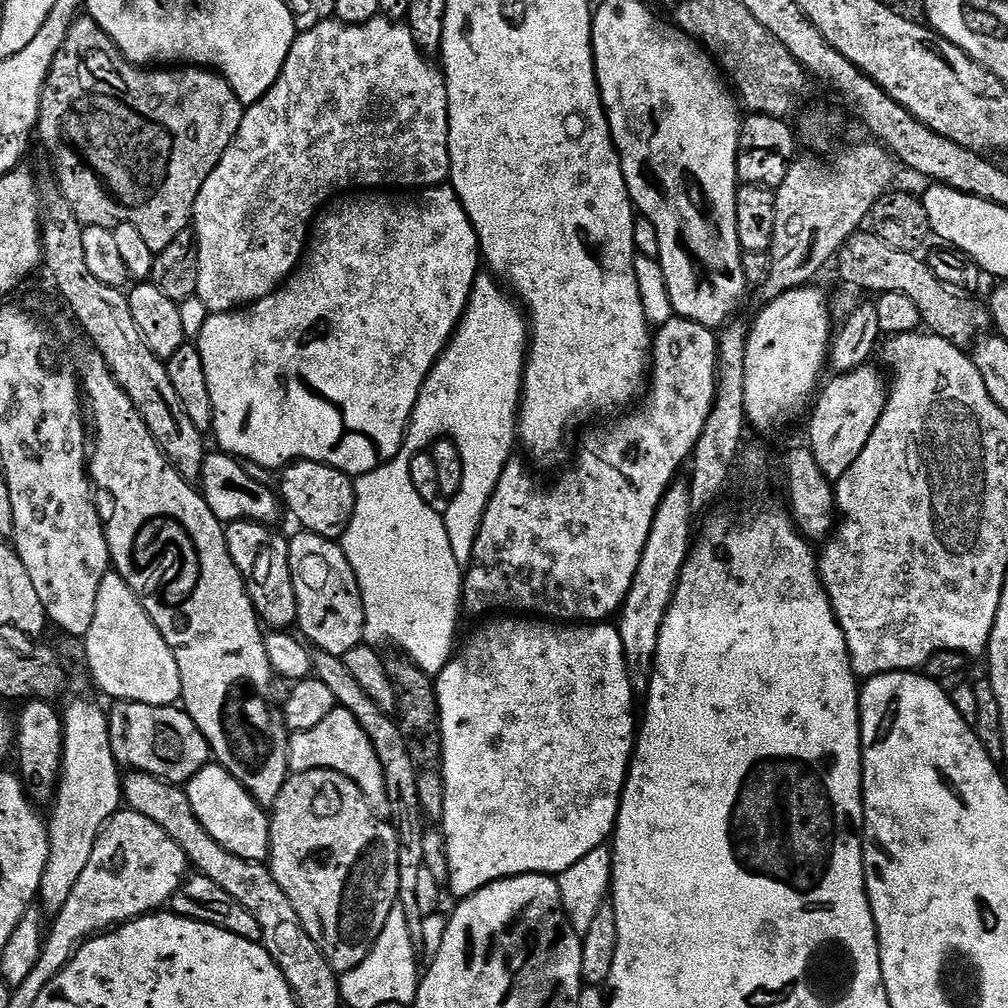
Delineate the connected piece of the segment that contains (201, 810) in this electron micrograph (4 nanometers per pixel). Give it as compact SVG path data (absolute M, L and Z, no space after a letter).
M209 762L195 778L188 781L186 791L198 822L202 822L214 842L243 860L267 861L270 846L269 813L225 768Z

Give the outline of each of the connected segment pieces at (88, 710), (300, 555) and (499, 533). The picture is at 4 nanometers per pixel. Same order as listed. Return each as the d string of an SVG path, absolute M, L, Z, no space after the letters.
M72 700L63 705L64 745L62 746L62 766L60 767L60 783L56 785L56 794L51 803L52 817L47 817L48 826L48 857L46 870L42 870L40 883L39 907L43 915L55 918L66 906L78 878L90 863L90 854L94 854L94 842L98 842L100 831L110 822L110 818L121 811L124 798L122 768L114 758L114 750L110 746L110 726L108 712L100 709L92 700Z
M300 530L297 533L296 537L288 540L288 553L290 554L290 570L294 578L294 594L298 598L298 614L296 615L298 628L304 631L303 639L313 649L343 658L364 639L364 608L358 578L355 577L354 570L337 541L327 540L313 532Z
M673 318L670 322L666 322L665 324L659 325L658 331L655 333L653 342L652 342L652 354L650 357L650 383L646 388L646 395L643 397L642 403L635 410L637 412L629 411L627 414L629 416L624 416L621 420L616 420L613 424L608 424L605 428L596 428L593 432L588 432L584 436L584 441L580 444L580 449L576 452L576 465L573 466L569 472L564 472L560 477L557 478L556 481L553 482L552 485L547 488L544 484L539 484L538 481L532 477L532 472L527 468L526 465L523 464L519 458L513 458L509 460L508 464L502 470L502 478L498 478L498 486L494 490L494 494L490 498L490 502L486 506L486 514L482 518L482 526L480 527L480 533L478 534L478 538L476 539L476 545L474 546L474 554L472 555L471 564L467 565L466 575L463 577L463 607L465 609L468 608L472 612L484 612L487 608L497 608L497 613L504 614L531 614L536 618L551 618L556 622L604 622L609 618L615 617L617 613L619 613L620 609L624 607L624 603L626 602L626 598L630 594L630 590L632 589L632 583L634 582L634 574L638 574L638 562L642 562L642 550L646 550L646 538L650 538L650 526L654 526L654 514L658 510L658 506L662 502L662 498L664 497L665 492L668 491L670 485L677 479L676 471L679 470L680 467L685 467L686 461L691 457L692 451L696 448L696 443L698 442L698 438L702 434L702 430L706 426L706 420L710 418L710 410L714 406L714 398L716 397L716 367L718 366L718 350L720 349L720 345L718 343L718 336L713 329L707 328L706 326L702 326L698 322L694 322L693 320L682 320L679 318Z

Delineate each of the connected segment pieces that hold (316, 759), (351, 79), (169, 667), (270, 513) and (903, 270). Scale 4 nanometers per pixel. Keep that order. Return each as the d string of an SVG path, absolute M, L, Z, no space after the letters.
M337 706L332 713L318 722L314 730L302 730L291 733L288 737L288 767L293 773L309 772L325 768L334 770L362 790L366 802L381 818L390 817L390 798L386 794L386 778L382 778L382 762L378 762L378 754L374 754L374 746L366 736L366 730L350 714L350 710Z
M383 14L374 17L374 19L365 24L343 24L340 20L333 18L297 35L295 42L292 44L290 54L282 66L282 74L278 78L278 82L274 82L272 89L257 104L247 105L244 117L242 118L242 126L234 138L234 142L226 150L222 162L218 162L218 166L214 166L210 178L206 178L206 182L198 194L198 202L196 203L196 211L194 213L194 231L196 241L198 242L198 290L196 291L196 296L200 297L202 302L208 307L209 313L231 312L235 309L253 304L256 300L266 298L270 293L276 291L296 271L306 251L310 229L317 219L318 213L333 198L339 197L349 190L404 190L400 188L417 188L417 190L423 190L443 185L451 177L452 163L450 162L450 146L448 145L448 85L444 82L443 71L437 65L435 68L432 63L433 61L429 57L418 50L418 46L414 42L414 34L408 28L407 23L390 20Z
M110 570L102 578L102 586L98 590L98 602L94 606L94 622L90 622L90 630L83 637L84 652L88 655L88 668L96 679L96 684L108 696L113 696L113 701L131 700L142 702L150 706L172 706L180 700L182 678L178 678L178 662L174 662L174 654L170 646L166 646L166 638L150 622L142 602L126 586L126 582L115 572Z
M219 450L209 451L205 455L202 474L198 481L205 502L225 526L233 520L253 520L259 524L275 525L280 512L282 516L282 501L279 495L273 489L271 492L262 481L255 480L247 470L249 471L236 457Z
M871 230L855 232L841 246L834 268L840 271L840 276L848 283L845 285L849 289L859 290L861 293L906 294L906 298L911 298L914 306L918 306L923 327L931 335L941 336L946 342L959 348L967 349L975 345L993 327L992 314L987 303L979 304L975 295L951 288L938 278L938 274L934 274L934 270L930 270L927 259L914 252L894 250L894 246L882 242L882 238L878 238Z

